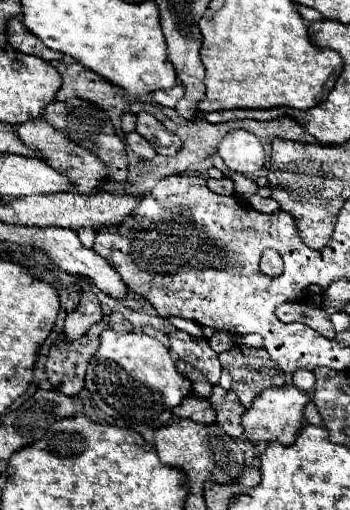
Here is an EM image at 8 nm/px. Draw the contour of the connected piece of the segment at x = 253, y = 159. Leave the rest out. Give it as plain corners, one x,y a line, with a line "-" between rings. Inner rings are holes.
239,128
223,136
223,140
219,142
217,154
223,158
229,170
241,172
241,174
253,174
265,164
265,152
259,138

